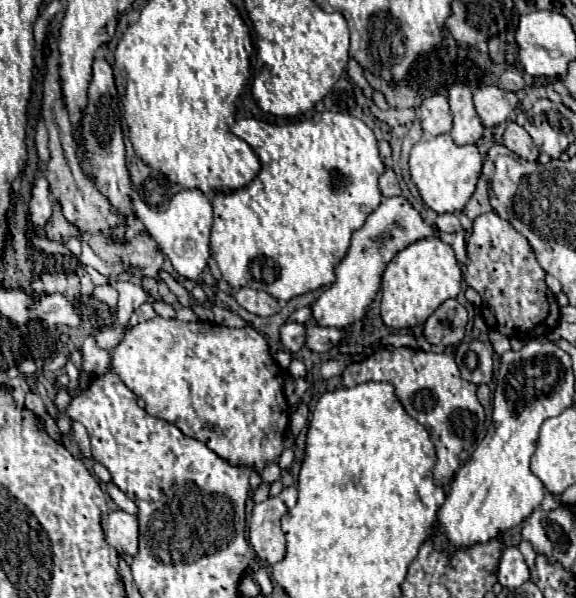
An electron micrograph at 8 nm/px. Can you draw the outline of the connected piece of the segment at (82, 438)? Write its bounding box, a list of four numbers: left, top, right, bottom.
[72,421,92,458]

